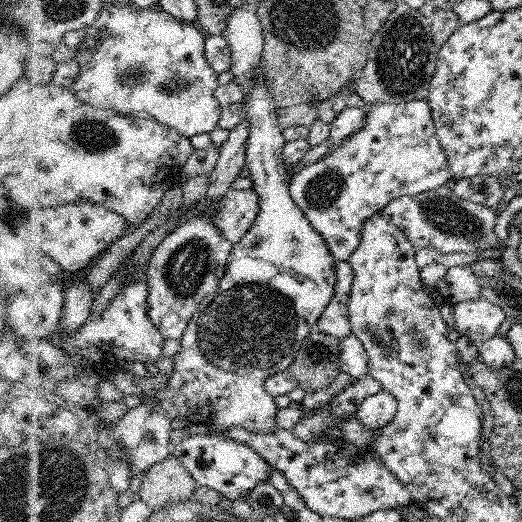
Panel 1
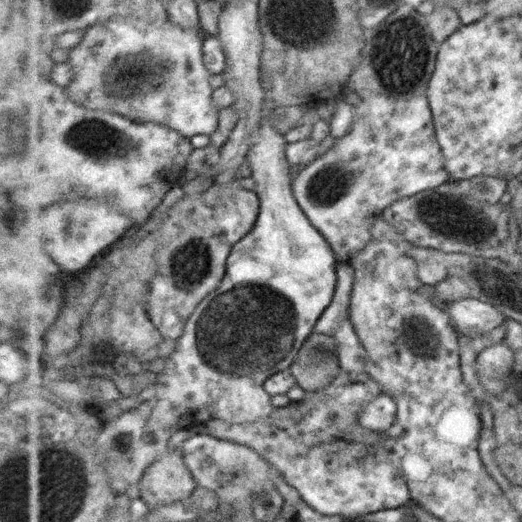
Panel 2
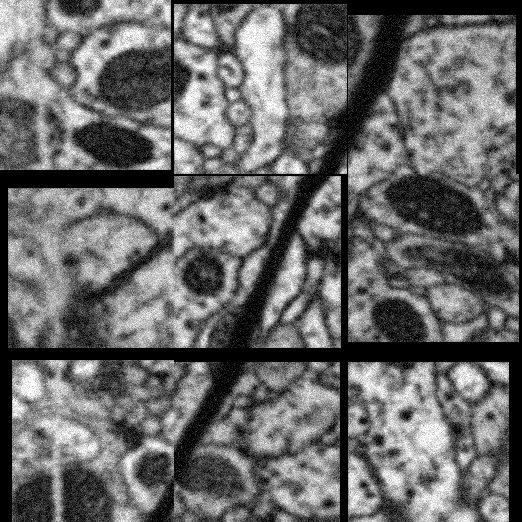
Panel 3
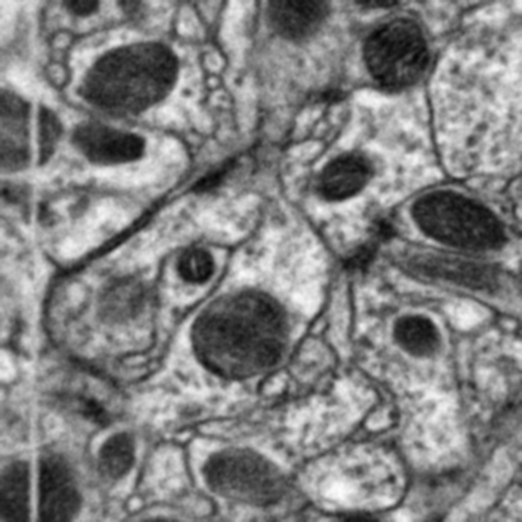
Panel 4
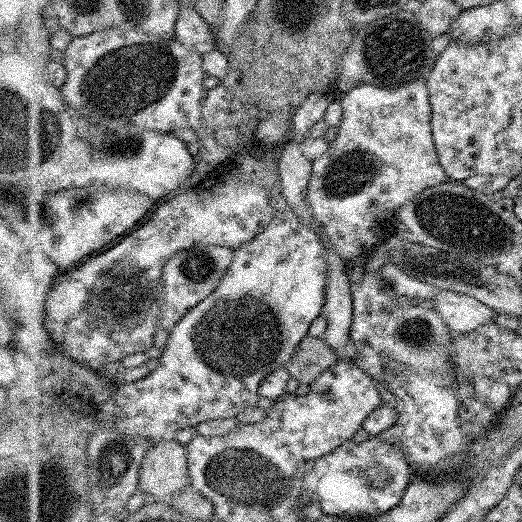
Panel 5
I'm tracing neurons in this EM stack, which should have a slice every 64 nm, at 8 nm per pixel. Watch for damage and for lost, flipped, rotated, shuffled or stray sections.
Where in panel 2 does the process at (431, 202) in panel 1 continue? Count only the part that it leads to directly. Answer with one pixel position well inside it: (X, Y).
(444, 219)

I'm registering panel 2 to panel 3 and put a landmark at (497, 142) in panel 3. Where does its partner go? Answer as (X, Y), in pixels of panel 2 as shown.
(521, 136)

